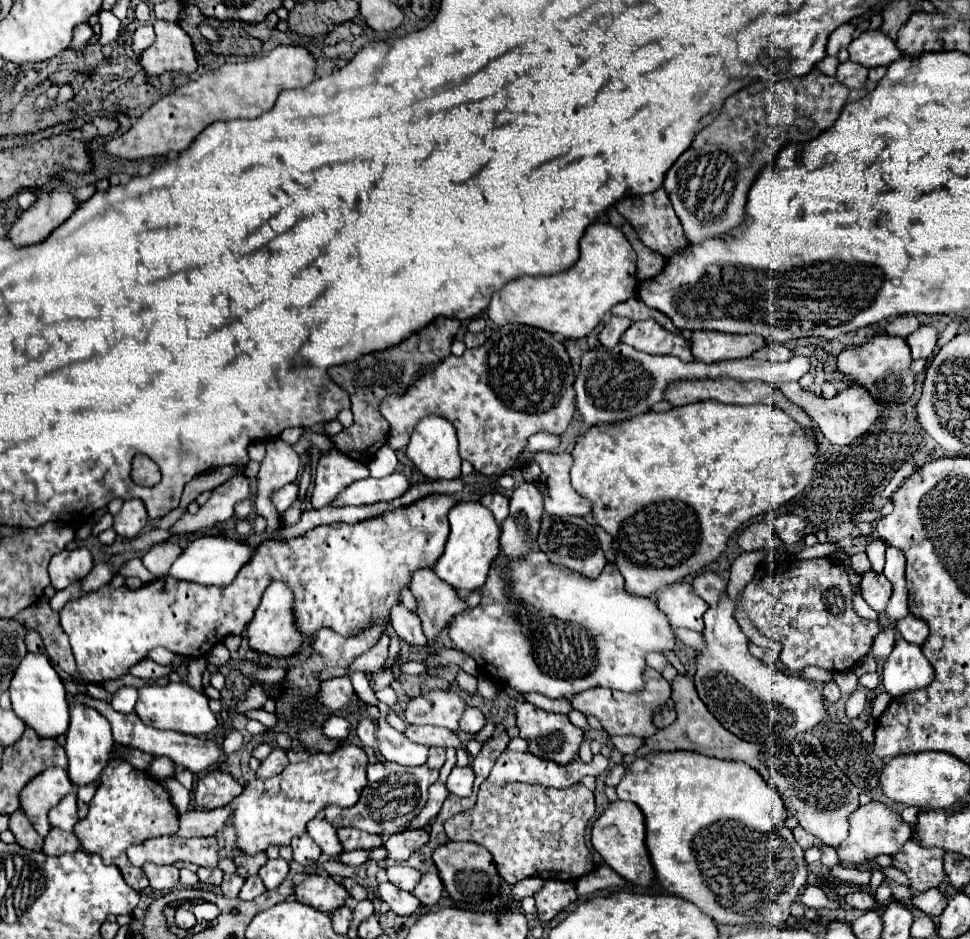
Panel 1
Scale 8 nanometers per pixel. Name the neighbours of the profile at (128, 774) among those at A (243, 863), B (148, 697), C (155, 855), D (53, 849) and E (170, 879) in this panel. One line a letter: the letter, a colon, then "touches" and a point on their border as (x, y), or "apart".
A: apart
B: apart
C: touches (140, 843)
D: touches (77, 838)
E: touches (146, 876)

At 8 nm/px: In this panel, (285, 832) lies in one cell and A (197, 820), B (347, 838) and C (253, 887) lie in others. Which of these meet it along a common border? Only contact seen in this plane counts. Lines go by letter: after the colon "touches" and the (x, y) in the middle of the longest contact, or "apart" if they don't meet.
A: touches (231, 813)
B: apart
C: apart

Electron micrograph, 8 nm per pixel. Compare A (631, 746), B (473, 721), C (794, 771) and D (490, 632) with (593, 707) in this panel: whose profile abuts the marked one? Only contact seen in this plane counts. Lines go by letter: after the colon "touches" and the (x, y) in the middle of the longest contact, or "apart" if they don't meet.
A: touches (627, 735)
B: apart
C: touches (671, 689)
D: touches (614, 689)

